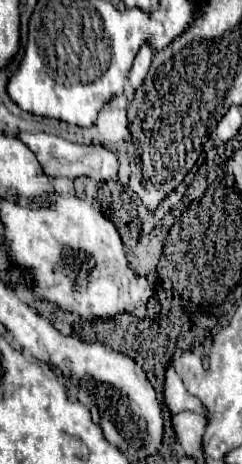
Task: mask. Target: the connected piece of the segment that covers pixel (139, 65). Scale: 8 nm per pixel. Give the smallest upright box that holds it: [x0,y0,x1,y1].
[130,43,152,89]

